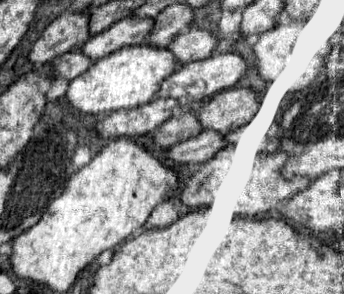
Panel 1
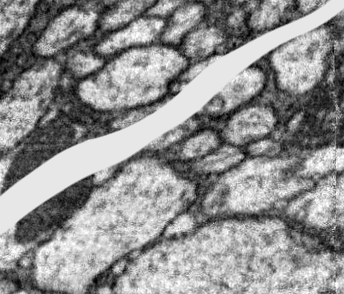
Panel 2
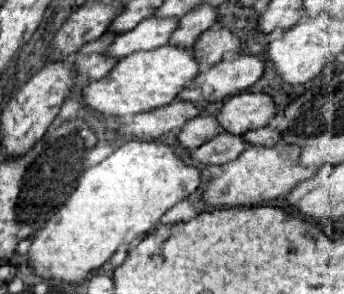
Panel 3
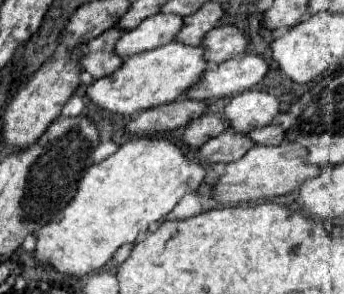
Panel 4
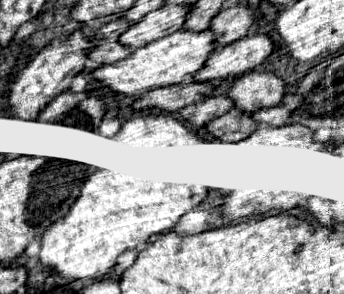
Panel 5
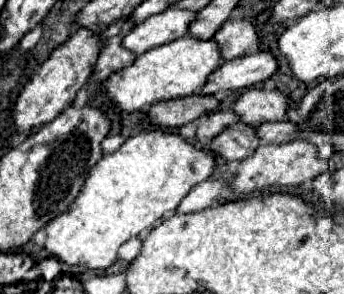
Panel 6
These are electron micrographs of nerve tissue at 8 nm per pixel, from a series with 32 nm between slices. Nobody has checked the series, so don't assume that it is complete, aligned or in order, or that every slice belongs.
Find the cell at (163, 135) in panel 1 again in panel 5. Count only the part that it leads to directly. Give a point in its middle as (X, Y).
(214, 107)

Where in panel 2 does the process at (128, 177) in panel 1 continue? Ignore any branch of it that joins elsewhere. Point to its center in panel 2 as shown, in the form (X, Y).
(128, 214)

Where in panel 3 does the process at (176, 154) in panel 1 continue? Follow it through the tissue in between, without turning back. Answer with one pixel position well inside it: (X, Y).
(225, 147)

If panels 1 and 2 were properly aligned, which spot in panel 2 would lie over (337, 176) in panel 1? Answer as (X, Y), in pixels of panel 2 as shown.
(334, 179)

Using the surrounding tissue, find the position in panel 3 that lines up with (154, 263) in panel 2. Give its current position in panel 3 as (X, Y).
(149, 256)

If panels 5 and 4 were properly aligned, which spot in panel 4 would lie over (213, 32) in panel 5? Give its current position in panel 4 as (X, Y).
(212, 46)

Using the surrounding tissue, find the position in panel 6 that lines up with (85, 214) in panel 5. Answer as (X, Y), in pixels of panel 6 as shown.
(85, 209)

